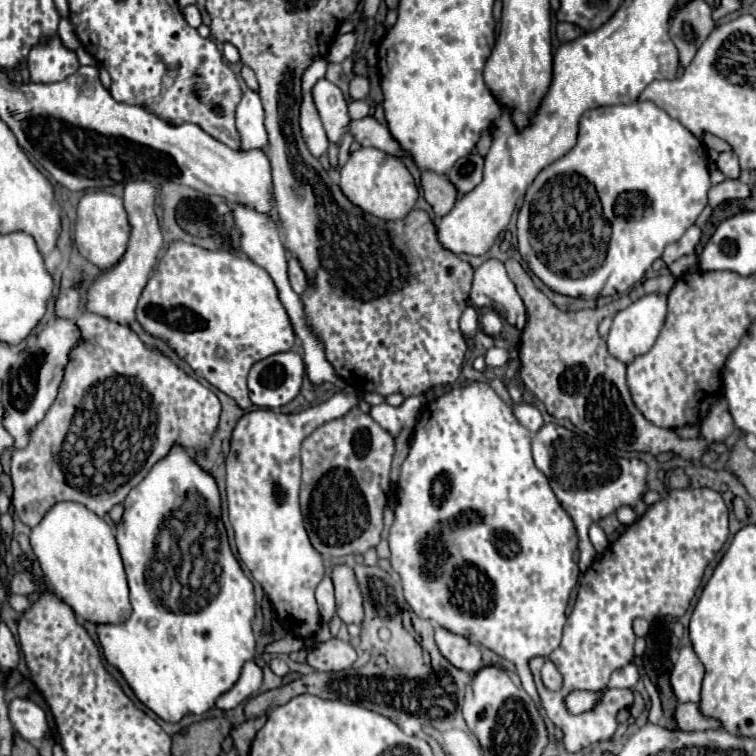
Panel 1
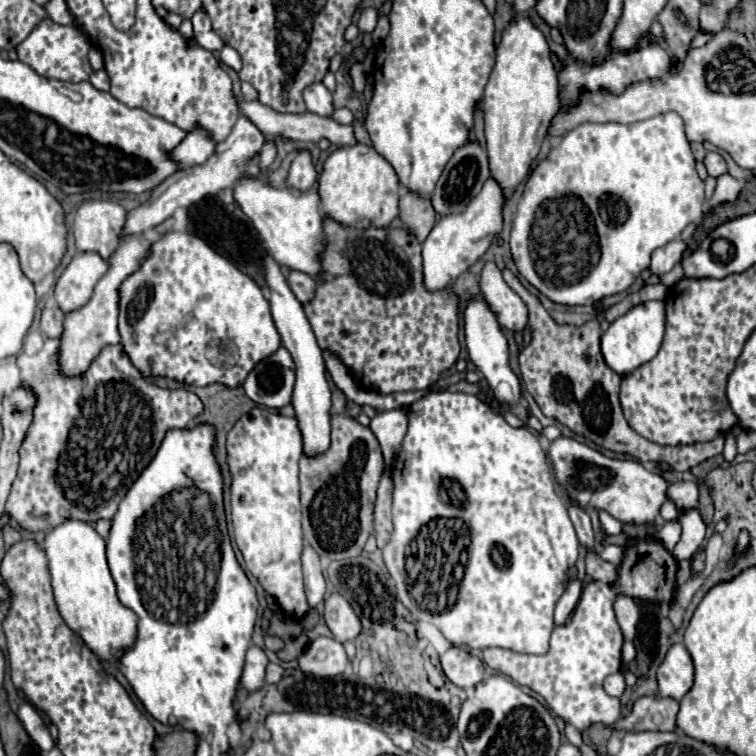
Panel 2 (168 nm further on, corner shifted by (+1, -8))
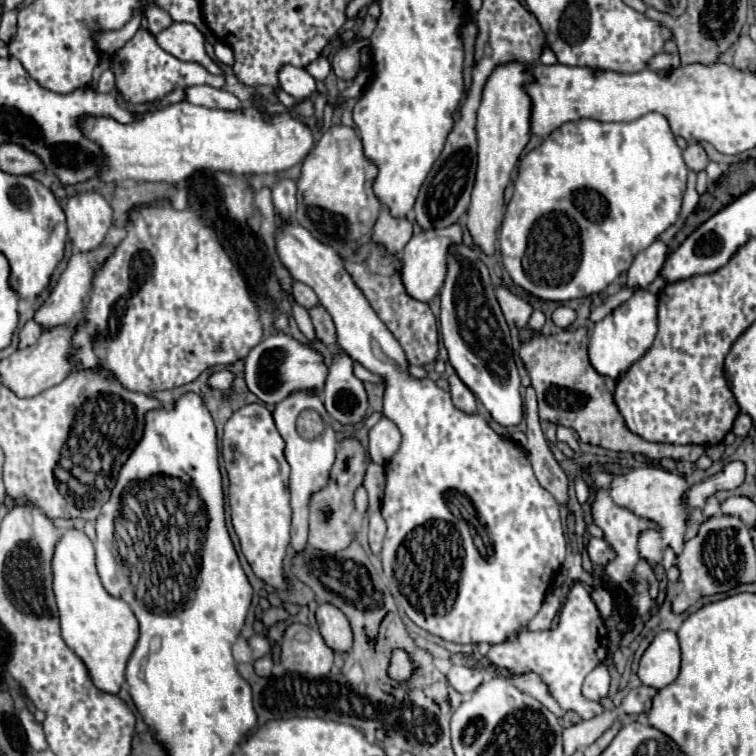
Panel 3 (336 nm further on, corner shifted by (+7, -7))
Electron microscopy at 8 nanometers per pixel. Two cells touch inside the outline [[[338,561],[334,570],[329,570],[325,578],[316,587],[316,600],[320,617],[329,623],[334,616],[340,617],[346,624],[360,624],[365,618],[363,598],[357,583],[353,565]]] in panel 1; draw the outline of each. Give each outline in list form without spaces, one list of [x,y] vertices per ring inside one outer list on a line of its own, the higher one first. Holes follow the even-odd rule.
[[[336,562],[338,566],[328,572],[334,586],[337,616],[346,624],[360,624],[362,618],[365,618],[360,585],[357,583],[352,563],[342,564],[345,562]]]
[[[329,574],[318,584],[315,595],[321,620],[329,623],[334,616],[337,616],[335,591]]]

